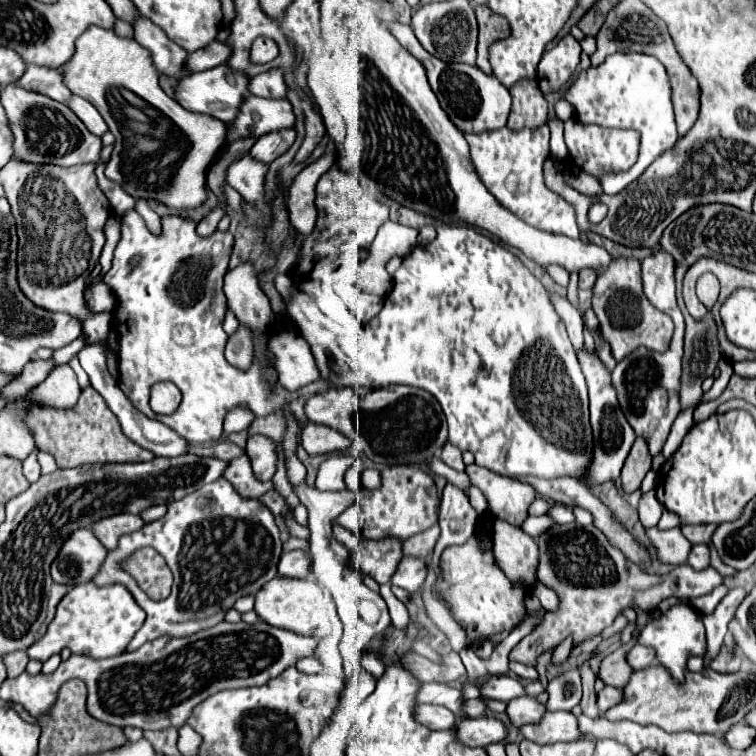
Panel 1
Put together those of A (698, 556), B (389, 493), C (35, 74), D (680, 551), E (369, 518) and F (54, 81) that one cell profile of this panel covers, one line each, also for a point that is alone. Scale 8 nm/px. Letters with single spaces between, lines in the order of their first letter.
A
B E
C F
D

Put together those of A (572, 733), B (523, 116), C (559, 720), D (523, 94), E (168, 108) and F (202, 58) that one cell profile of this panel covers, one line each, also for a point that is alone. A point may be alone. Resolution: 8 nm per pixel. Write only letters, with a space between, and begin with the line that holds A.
A C
B D
E
F

